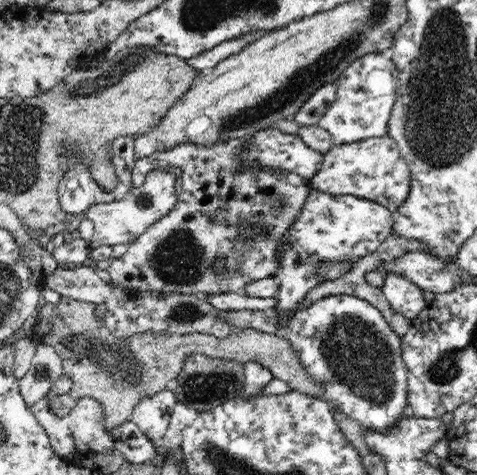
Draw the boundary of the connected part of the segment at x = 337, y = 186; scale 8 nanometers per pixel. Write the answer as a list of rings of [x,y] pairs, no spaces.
[[[389,136],[369,138],[353,143],[333,145],[323,155],[320,171],[308,185],[320,192],[334,196],[352,195],[381,204],[394,212],[407,199],[410,190],[411,174],[408,163]]]

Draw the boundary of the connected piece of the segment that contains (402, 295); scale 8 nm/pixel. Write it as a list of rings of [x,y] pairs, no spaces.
[[[385,274],[381,291],[390,307],[410,321],[417,318],[427,306],[423,291],[399,275]]]

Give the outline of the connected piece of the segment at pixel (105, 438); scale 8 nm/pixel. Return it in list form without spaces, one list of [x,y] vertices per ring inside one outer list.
[[[62,375],[52,385],[52,390],[43,396],[38,402],[34,403],[34,406],[30,408],[36,421],[40,424],[40,427],[46,431],[48,435],[51,447],[54,452],[63,458],[74,455],[83,455],[84,453],[103,453],[104,451],[111,451],[114,449],[112,439],[106,432],[107,428],[107,415],[103,406],[98,400],[84,396],[76,402],[76,406],[72,408],[70,414],[66,416],[56,416],[52,414],[52,408],[50,408],[50,400],[54,396],[62,396],[62,394],[68,394],[72,390],[72,379],[67,375]]]

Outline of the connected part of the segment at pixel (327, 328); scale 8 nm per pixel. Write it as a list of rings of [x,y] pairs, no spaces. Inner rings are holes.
[[[327,296],[296,312],[296,316],[277,332],[277,336],[287,341],[292,353],[298,357],[299,366],[303,367],[310,378],[323,386],[323,398],[334,413],[343,413],[363,428],[379,432],[380,435],[388,434],[405,419],[404,408],[409,406],[409,372],[404,364],[401,339],[384,319],[380,310],[369,301],[357,296]]]

